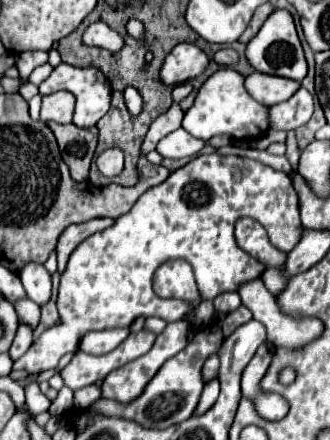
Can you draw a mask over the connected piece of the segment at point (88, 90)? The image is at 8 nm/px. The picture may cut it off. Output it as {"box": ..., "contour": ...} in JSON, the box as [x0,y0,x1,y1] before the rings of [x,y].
{"box":[39,63,111,127],"contour":[[[61,63],[59,67],[53,69],[53,73],[39,85],[39,93],[53,93],[53,91],[69,91],[75,95],[75,115],[73,115],[73,123],[77,127],[93,127],[97,125],[97,121],[109,111],[109,103],[111,103],[111,85],[107,81],[107,77],[101,73],[101,69],[97,67],[73,67],[67,63]]]}

